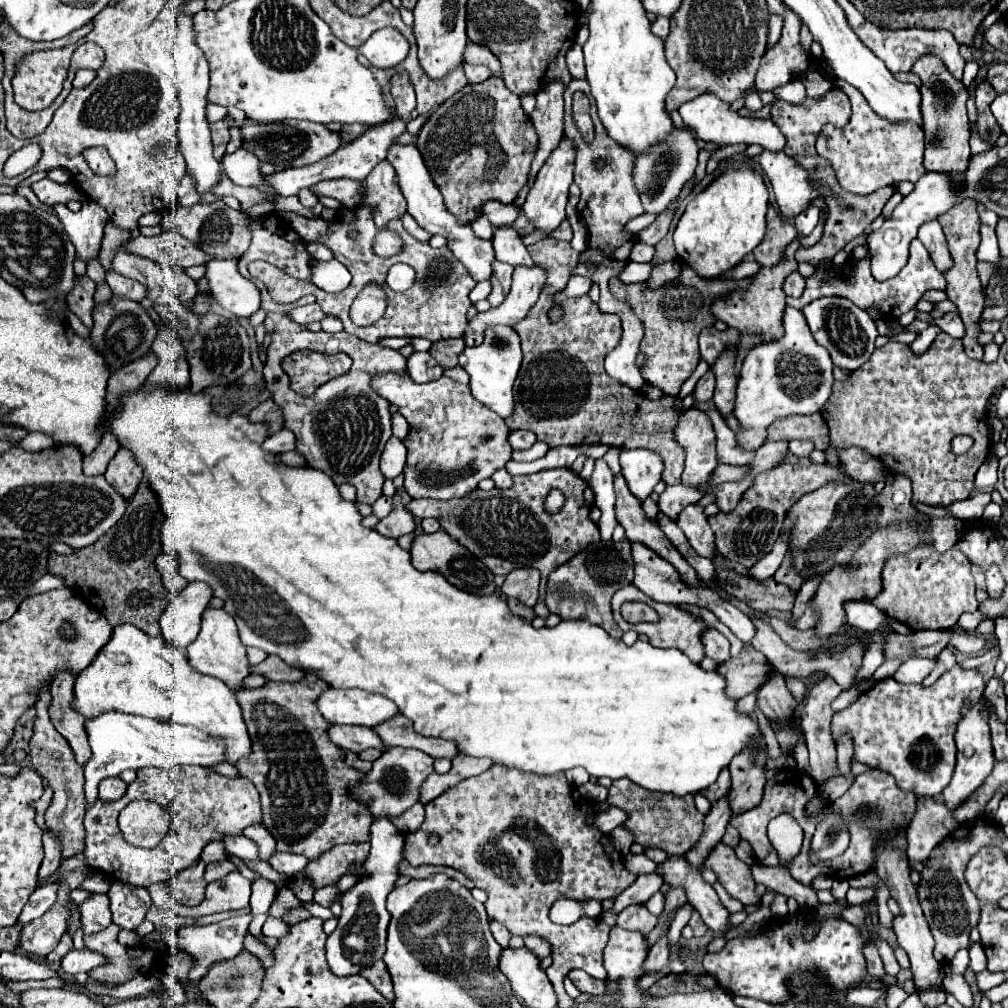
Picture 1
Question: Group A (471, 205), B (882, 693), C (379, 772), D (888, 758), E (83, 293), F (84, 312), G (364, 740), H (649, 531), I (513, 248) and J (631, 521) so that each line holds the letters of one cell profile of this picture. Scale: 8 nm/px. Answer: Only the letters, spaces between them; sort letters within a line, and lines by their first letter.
A
B D
C
E F
G
H J
I

